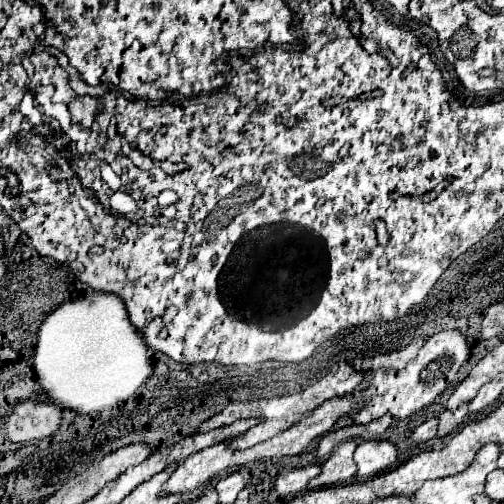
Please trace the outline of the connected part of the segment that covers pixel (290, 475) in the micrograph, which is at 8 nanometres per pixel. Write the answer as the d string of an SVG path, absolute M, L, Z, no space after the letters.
M307 466L307 468L293 468L293 470L285 470L277 476L275 480L275 490L285 496L297 496L301 492L307 490L307 482L311 478L315 478L321 472L321 466Z

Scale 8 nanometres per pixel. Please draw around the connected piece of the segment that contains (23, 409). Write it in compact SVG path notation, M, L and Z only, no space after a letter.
M15 402L11 414L3 418L7 440L25 444L29 440L53 436L63 420L63 410L53 402Z

